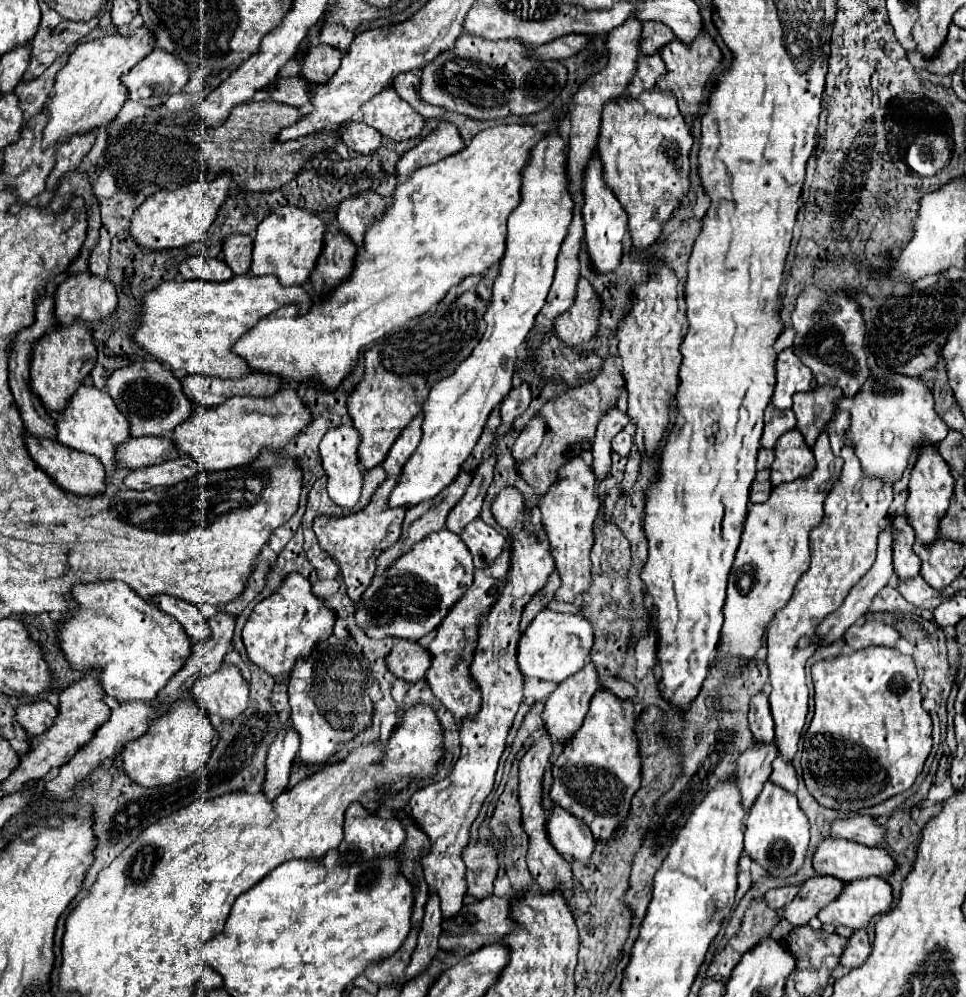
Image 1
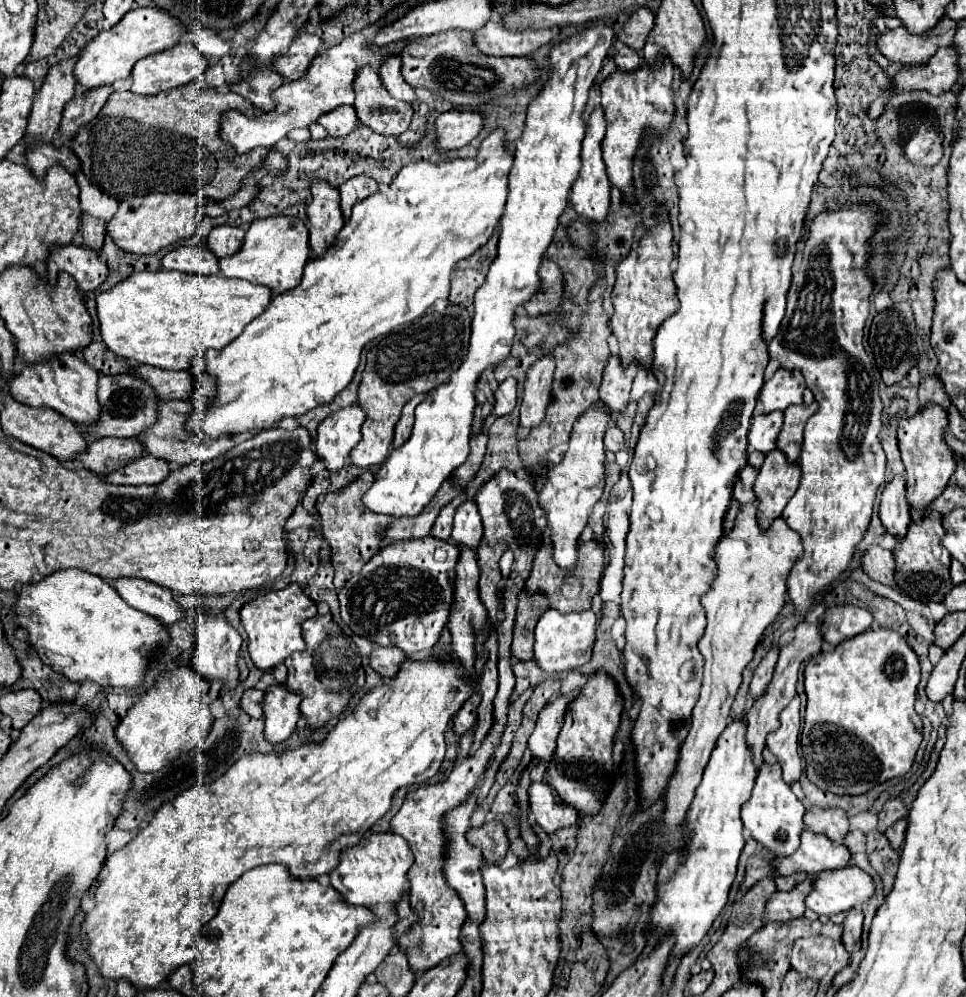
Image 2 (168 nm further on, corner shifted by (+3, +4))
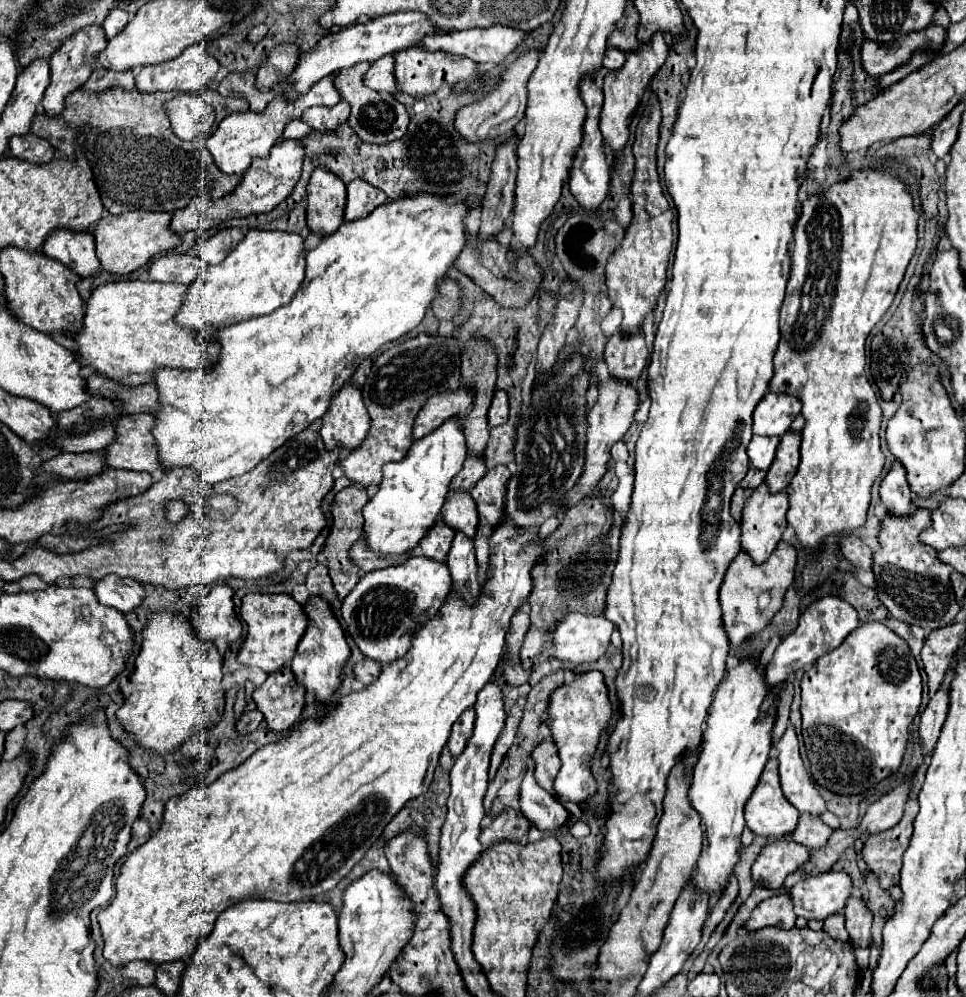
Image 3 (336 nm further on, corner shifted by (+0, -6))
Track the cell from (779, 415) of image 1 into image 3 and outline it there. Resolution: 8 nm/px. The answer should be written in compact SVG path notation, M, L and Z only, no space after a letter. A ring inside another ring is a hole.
M753 437L747 455L753 467L767 471L775 459L775 449L779 445L779 437Z

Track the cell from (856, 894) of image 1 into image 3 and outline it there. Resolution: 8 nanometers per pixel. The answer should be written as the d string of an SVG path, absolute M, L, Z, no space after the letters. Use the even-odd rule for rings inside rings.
M827 871L817 877L809 877L803 883L797 883L793 889L789 889L789 895L795 903L795 913L805 919L819 919L825 921L829 915L835 915L845 909L845 901L853 895L853 879L847 873Z

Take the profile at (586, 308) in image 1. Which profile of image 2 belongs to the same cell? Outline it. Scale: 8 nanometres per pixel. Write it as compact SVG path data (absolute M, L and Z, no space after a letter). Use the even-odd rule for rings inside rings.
M550 259L542 261L538 275L540 275L540 289L530 297L528 303L524 303L524 309L530 317L554 311L560 305L560 291L564 287L562 273L558 265Z

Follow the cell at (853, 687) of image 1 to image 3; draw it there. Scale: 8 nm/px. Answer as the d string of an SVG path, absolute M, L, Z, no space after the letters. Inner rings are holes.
M863 623L837 649L815 661L801 679L803 745L817 785L837 795L861 795L897 773L909 741L909 725L921 705L921 673L909 645L883 623Z

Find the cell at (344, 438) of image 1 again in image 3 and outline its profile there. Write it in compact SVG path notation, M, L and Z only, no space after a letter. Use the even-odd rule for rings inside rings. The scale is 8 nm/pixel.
M347 383L337 397L333 397L329 411L323 415L321 437L325 449L341 449L343 453L355 451L369 433L371 419L363 403L359 387Z

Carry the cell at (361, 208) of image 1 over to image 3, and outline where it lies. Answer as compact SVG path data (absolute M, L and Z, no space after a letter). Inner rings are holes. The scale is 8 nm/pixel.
M355 179L347 185L347 205L345 205L345 219L361 219L369 215L375 207L387 201L387 195L383 191L377 191L371 183L365 183L361 179Z

